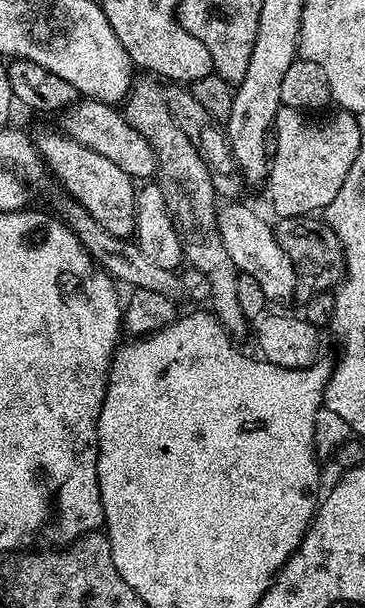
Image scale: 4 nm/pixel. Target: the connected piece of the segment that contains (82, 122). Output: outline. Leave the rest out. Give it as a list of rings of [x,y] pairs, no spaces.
[[[81,98],[63,112],[62,118],[64,118],[62,124],[64,134],[78,141],[78,145],[86,145],[86,149],[102,153],[102,157],[114,161],[114,165],[118,165],[122,173],[132,176],[133,180],[148,181],[155,176],[156,154],[150,141],[146,141],[146,137],[142,137],[142,133],[138,133],[134,125],[127,123],[123,114],[113,104]]]

